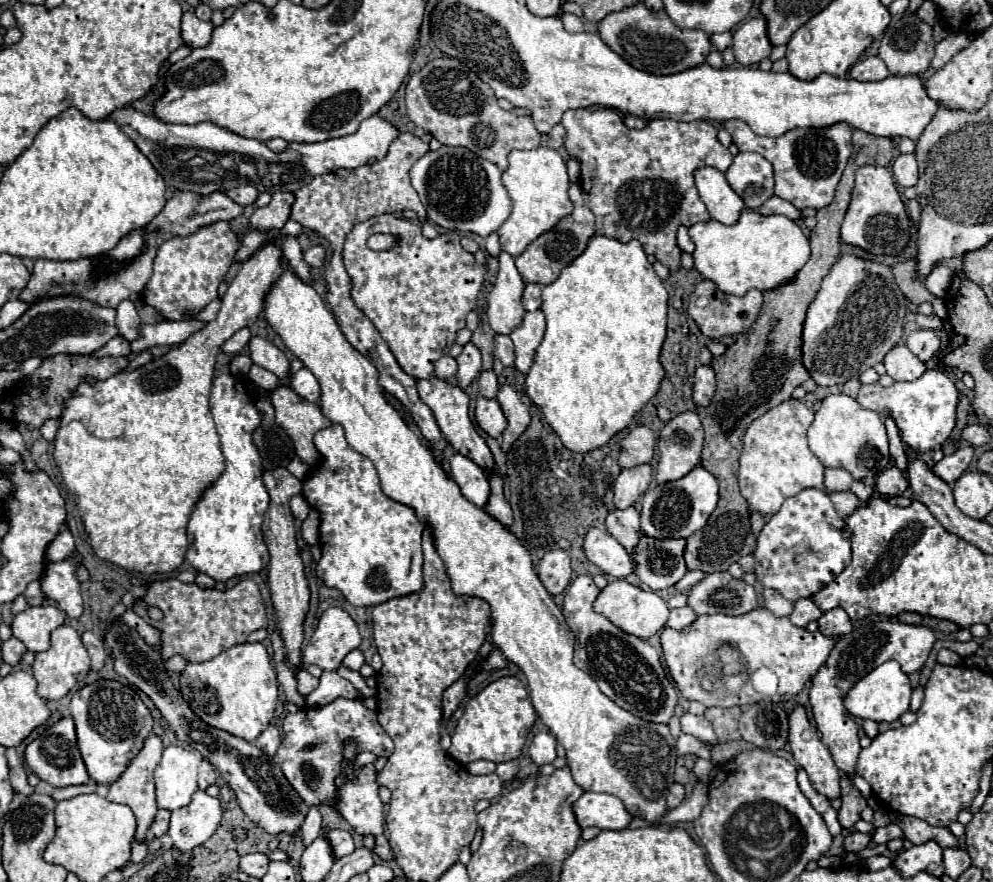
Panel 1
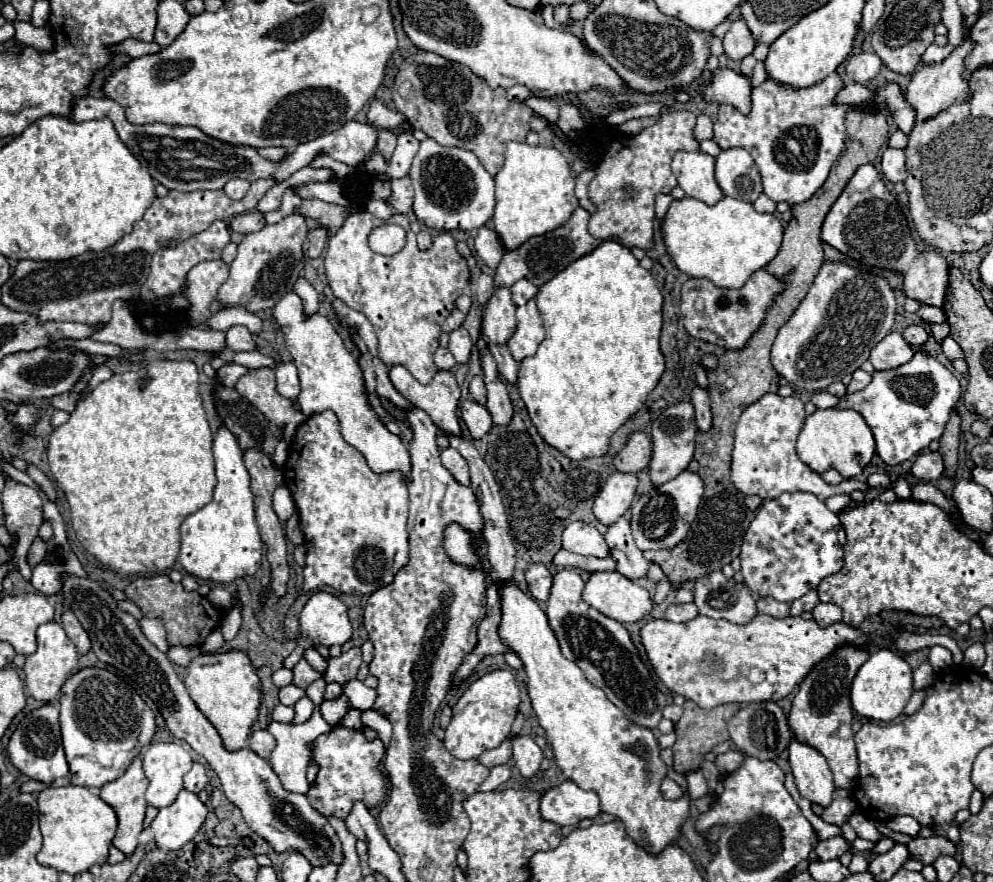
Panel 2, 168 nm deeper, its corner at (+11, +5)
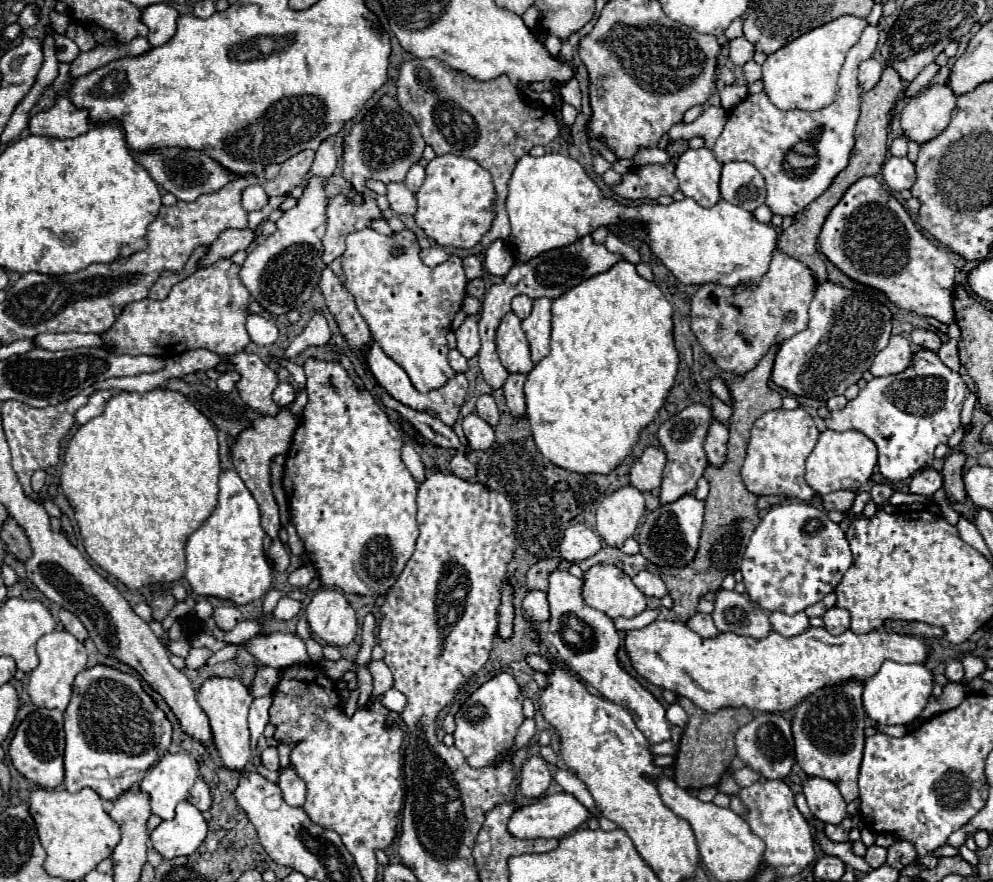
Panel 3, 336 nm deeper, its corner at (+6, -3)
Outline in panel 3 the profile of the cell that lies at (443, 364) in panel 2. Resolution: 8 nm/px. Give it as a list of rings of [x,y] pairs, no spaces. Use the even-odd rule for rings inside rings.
[[[452,349],[452,351],[450,351],[448,361],[450,361],[450,365],[452,365],[452,369],[454,369],[456,373],[464,373],[464,371],[468,369],[468,361],[466,361],[466,357],[464,357],[458,349]]]

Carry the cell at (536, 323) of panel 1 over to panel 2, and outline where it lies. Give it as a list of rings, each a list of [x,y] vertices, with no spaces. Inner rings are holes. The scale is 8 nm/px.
[[[535,299],[517,307],[517,327],[507,341],[507,347],[515,361],[523,361],[525,357],[535,355],[539,343],[543,341],[543,323],[535,305]]]

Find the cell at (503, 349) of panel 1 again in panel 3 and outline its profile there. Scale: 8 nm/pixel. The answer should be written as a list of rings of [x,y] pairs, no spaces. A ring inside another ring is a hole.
[[[512,373],[508,375],[506,383],[504,383],[504,397],[506,397],[506,405],[510,409],[510,413],[514,417],[524,417],[526,413],[526,403],[524,403],[524,383],[526,377],[520,373]]]

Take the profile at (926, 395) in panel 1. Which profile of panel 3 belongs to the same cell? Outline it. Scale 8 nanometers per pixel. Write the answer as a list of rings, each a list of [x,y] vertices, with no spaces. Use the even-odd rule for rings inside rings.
[[[920,349],[906,371],[872,379],[856,399],[826,417],[832,431],[860,431],[878,447],[878,469],[890,481],[902,481],[934,461],[934,449],[960,427],[960,411],[970,395],[962,375],[948,369],[934,351]]]

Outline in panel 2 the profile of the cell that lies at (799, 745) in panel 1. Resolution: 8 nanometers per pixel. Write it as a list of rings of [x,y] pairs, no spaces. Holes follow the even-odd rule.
[[[795,735],[791,737],[787,751],[799,793],[811,803],[819,803],[827,807],[831,803],[835,785],[825,757],[809,743],[799,741]]]

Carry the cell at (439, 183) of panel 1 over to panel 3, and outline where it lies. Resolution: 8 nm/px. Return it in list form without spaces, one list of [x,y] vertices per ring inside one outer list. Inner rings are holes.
[[[442,155],[428,163],[424,185],[416,193],[418,211],[416,225],[426,233],[428,239],[434,239],[440,247],[472,249],[488,233],[494,221],[494,183],[490,173],[480,167],[474,159]]]

